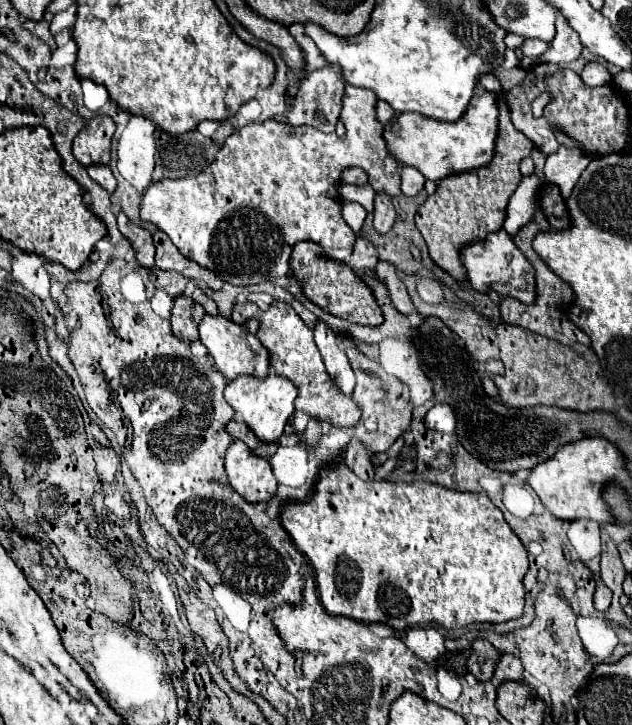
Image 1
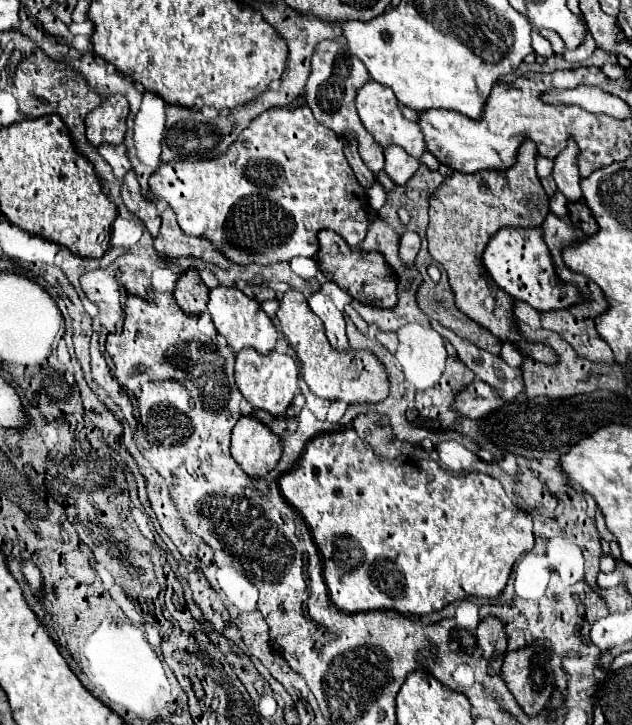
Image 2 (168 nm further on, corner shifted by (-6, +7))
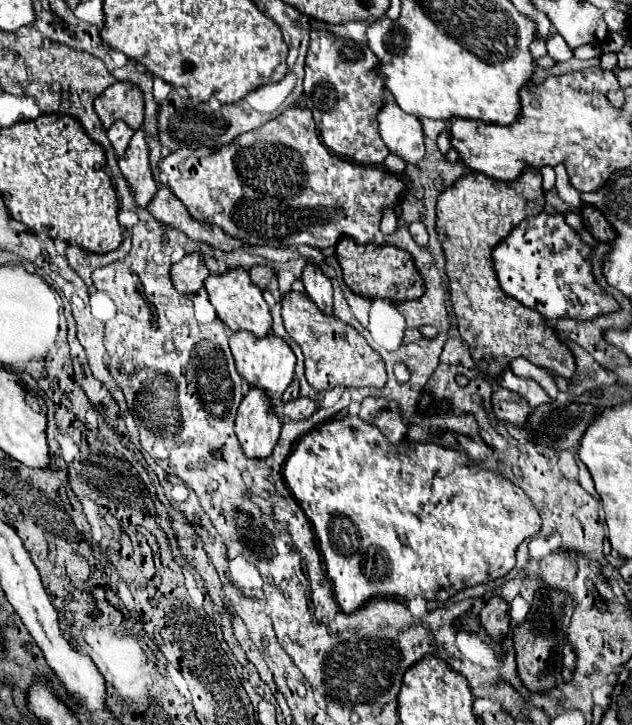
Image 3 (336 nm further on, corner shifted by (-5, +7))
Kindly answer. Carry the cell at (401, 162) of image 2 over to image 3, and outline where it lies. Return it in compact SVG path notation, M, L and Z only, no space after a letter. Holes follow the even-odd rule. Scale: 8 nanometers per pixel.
M385 100L377 120L379 134L393 154L405 162L419 162L423 158L423 124L419 116L401 112L395 100Z

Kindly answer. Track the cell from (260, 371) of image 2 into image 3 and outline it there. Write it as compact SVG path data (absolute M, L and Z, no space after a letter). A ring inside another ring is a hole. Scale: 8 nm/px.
M233 332L229 336L229 348L233 352L237 372L249 382L249 386L265 390L271 400L279 402L281 394L293 380L293 370L295 370L295 354L289 348L289 344L275 334L257 338L251 332Z

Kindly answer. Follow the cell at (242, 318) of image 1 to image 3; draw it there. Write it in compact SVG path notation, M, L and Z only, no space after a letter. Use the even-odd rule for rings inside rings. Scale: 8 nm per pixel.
M253 266L251 280L261 290L277 290L277 276L271 266Z

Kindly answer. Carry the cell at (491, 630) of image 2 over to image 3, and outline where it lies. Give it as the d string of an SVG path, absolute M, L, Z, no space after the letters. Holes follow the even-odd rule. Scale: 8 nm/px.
M493 596L479 614L481 624L485 626L487 634L495 642L501 642L509 630L509 614L507 612L509 612L509 604L501 596Z

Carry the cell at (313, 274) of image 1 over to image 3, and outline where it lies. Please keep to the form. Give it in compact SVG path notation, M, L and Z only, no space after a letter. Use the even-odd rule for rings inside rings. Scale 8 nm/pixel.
M341 238L337 244L337 260L343 268L343 276L347 286L367 298L389 298L393 302L413 300L421 298L425 294L425 282L421 280L421 274L417 272L417 266L413 264L413 258L409 252L395 248L395 246L375 246L375 244L357 244L351 238Z

